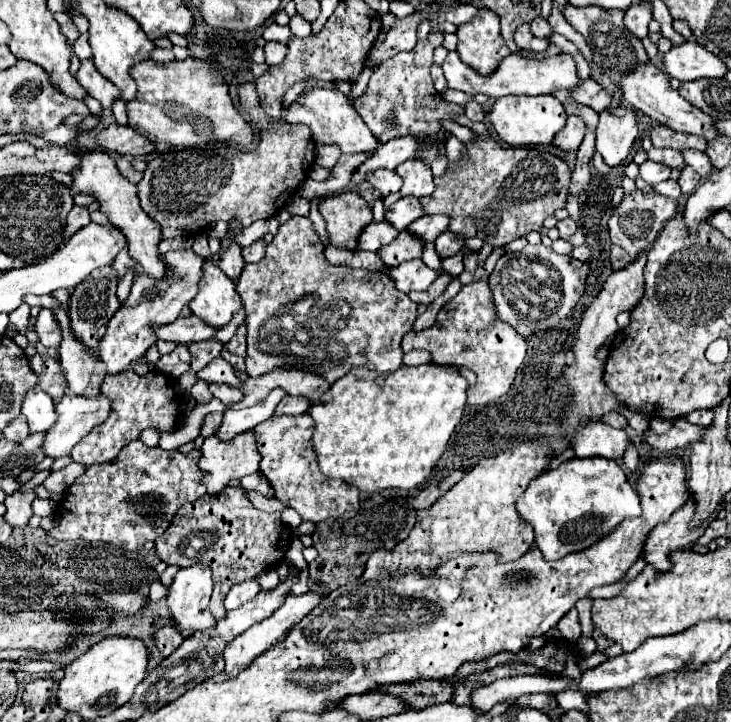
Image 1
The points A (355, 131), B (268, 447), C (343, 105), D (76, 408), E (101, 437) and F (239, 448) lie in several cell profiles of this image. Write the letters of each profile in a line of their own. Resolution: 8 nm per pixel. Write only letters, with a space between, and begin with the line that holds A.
A C
B
D
E
F

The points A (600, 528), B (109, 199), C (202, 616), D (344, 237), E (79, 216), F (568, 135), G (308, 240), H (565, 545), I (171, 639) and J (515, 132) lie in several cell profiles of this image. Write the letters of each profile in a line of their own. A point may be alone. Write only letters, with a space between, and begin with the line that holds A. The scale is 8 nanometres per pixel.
A H
B
C
D
E
F
G
I
J

